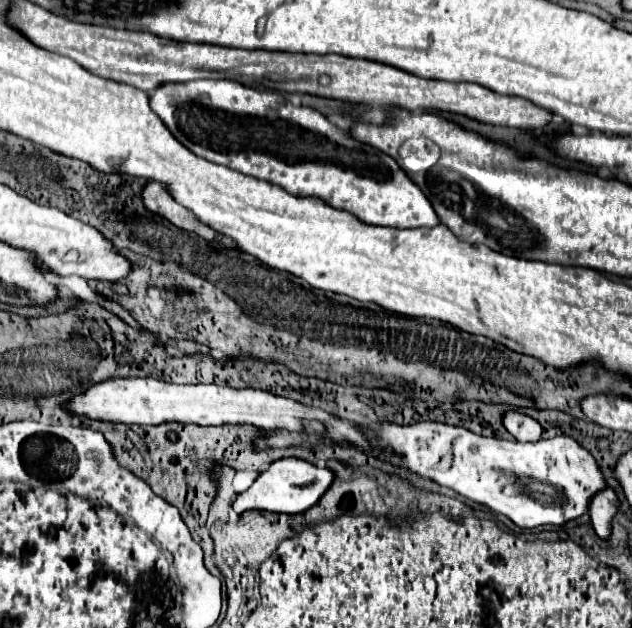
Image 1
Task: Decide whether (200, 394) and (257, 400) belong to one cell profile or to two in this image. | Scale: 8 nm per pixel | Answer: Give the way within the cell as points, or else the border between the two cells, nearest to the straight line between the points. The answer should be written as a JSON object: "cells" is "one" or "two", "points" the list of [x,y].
{"cells":"one","points":[[228,398]]}

